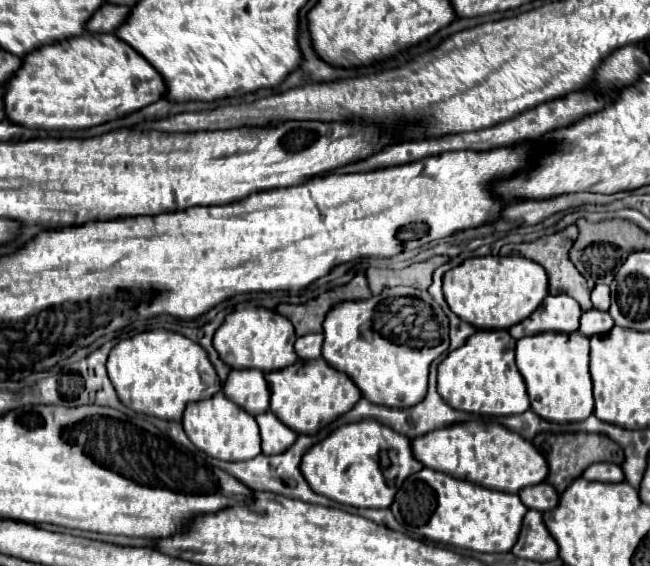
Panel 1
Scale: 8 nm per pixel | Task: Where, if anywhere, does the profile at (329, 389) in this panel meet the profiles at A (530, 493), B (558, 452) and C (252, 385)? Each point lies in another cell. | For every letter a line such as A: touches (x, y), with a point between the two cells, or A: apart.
A: apart
B: apart
C: touches (268, 389)

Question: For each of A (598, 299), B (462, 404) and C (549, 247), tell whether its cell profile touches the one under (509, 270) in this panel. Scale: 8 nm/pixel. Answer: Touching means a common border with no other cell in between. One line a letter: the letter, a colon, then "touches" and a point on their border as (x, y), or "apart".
A: apart
B: touches (492, 329)
C: touches (534, 262)

